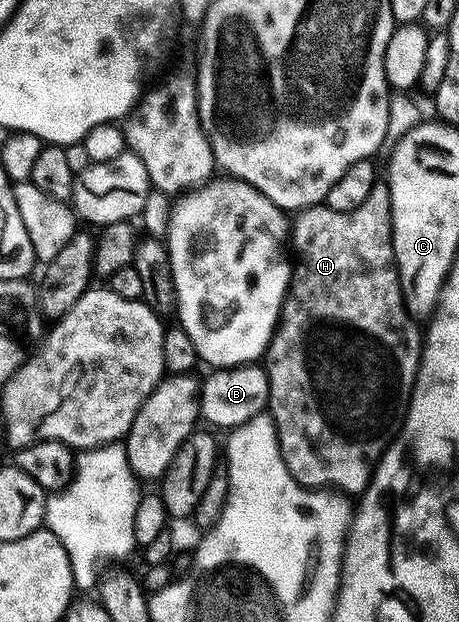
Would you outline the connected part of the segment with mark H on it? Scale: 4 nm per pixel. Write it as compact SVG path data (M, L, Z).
M378 180L374 188L370 188L370 196L358 204L350 212L334 212L326 204L309 206L299 211L290 226L290 242L294 254L300 257L292 271L292 285L288 288L288 296L284 299L282 317L272 335L272 343L268 345L266 369L268 372L268 404L267 413L276 423L276 439L280 441L280 455L294 480L309 488L331 488L348 496L359 496L370 484L372 474L384 455L392 439L400 433L404 418L408 414L408 401L412 399L412 386L416 382L416 374L420 371L420 355L422 353L422 330L415 321L408 317L408 309L404 306L404 294L400 291L400 272L396 268L396 257L392 247L392 197L388 191L388 183Z

